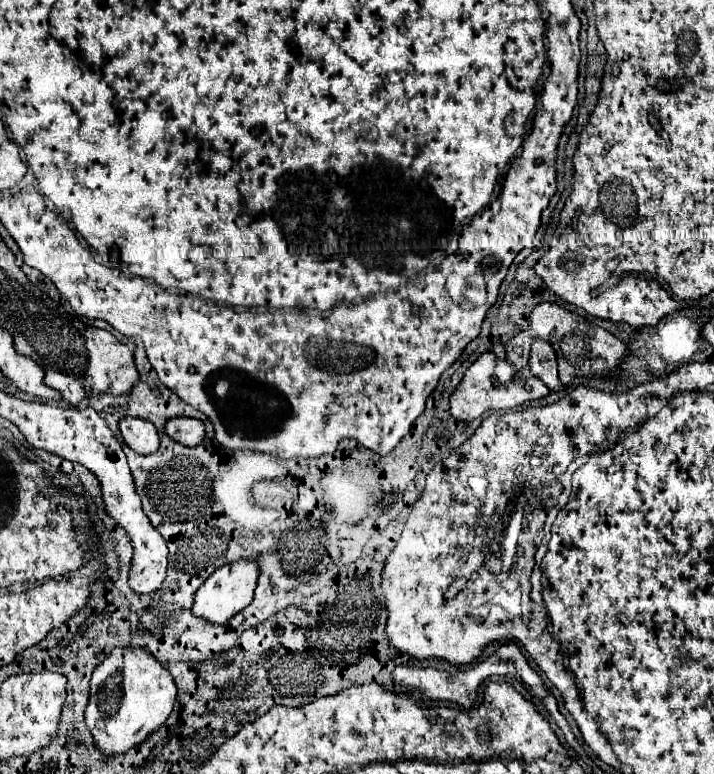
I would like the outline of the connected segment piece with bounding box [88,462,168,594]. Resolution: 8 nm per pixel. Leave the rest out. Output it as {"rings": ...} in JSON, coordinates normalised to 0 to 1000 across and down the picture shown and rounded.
{"rings":[[[160,597],[160,599],[165,599],[165,605],[123,605],[123,607],[129,607],[143,625],[143,638],[146,638],[146,651],[148,651],[151,664],[179,687],[182,700],[188,705],[188,729],[182,736],[182,757],[196,767],[207,767],[207,765],[216,765],[218,760],[224,760],[232,747],[235,708],[232,708],[232,700],[224,693],[224,687],[210,677],[207,667],[199,659],[182,605],[168,605],[171,597]]]}

